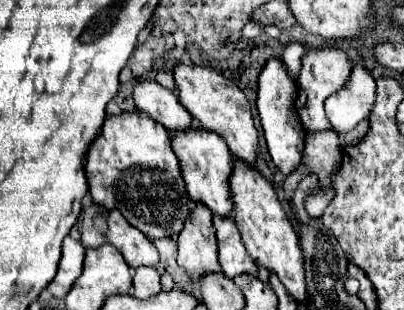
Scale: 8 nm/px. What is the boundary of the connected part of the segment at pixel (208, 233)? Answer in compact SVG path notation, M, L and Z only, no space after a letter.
M196 204L178 234L178 264L192 278L204 272L220 272L216 248L212 212L204 204Z

